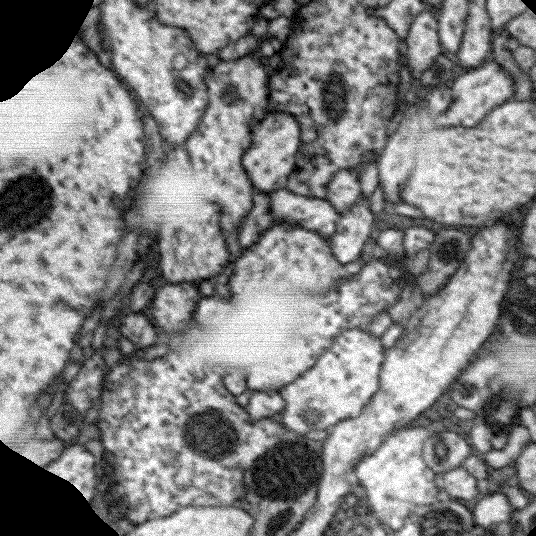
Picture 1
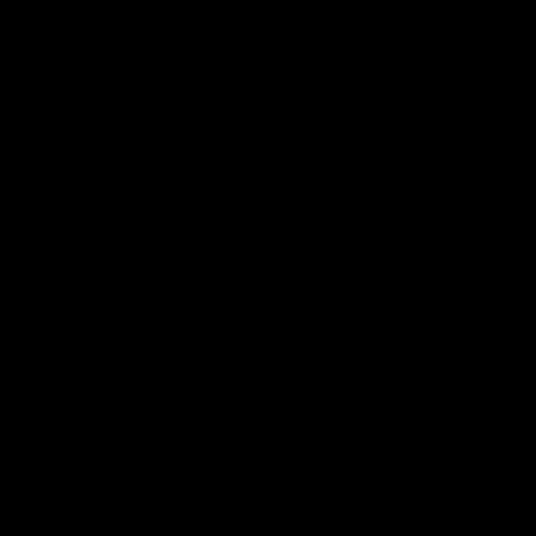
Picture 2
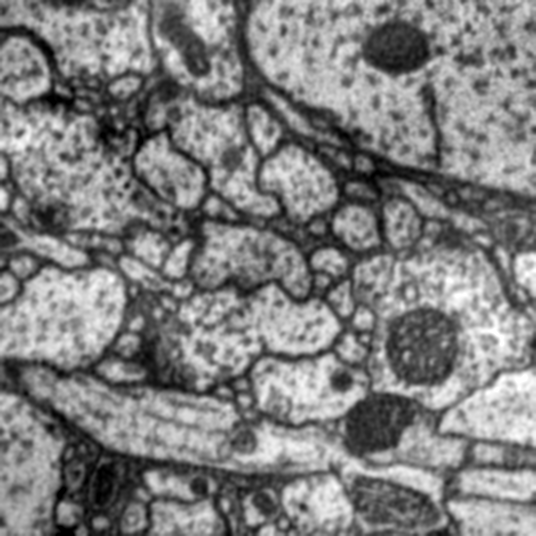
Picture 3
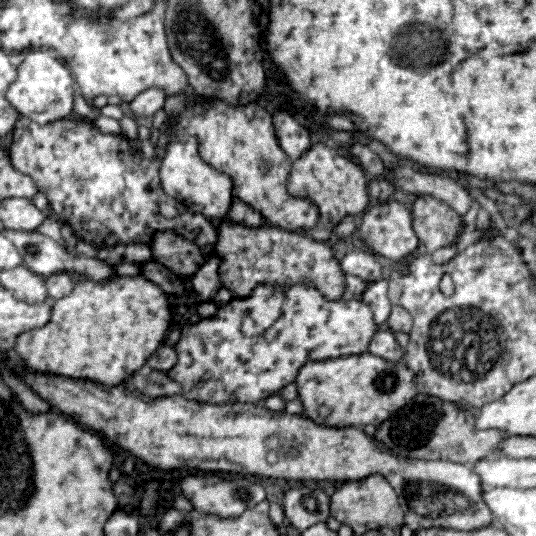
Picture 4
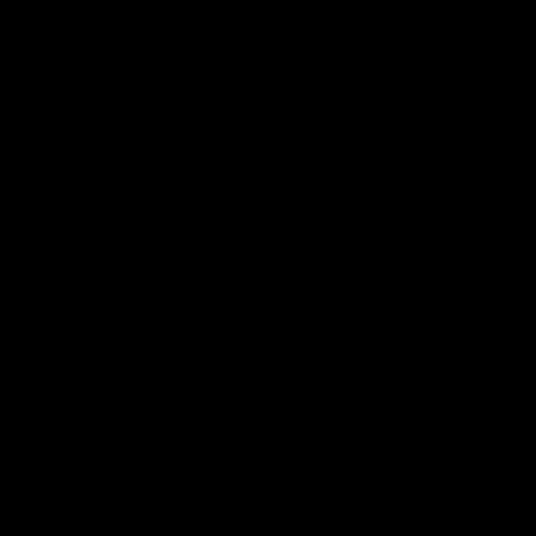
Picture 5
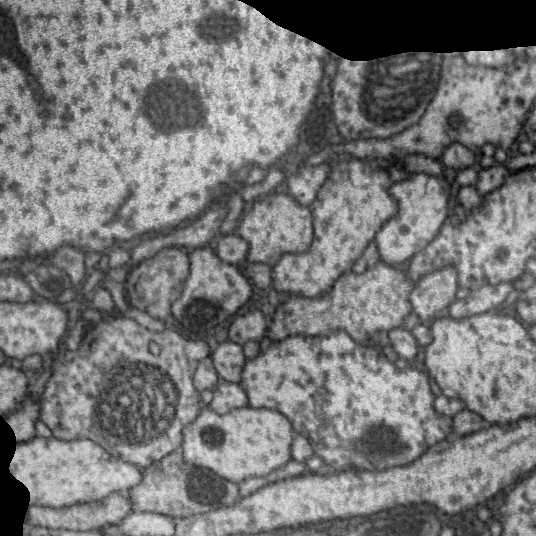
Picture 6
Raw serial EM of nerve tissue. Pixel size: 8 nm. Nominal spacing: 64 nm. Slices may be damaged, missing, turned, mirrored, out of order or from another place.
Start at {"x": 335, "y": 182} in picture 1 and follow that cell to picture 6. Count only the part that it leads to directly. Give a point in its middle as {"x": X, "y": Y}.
{"x": 438, "y": 289}

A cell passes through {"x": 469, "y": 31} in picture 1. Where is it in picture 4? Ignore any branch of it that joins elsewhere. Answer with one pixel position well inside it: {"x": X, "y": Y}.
{"x": 26, "y": 287}

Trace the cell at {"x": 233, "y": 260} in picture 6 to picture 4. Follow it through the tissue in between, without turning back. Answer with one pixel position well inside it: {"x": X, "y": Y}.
{"x": 380, "y": 190}

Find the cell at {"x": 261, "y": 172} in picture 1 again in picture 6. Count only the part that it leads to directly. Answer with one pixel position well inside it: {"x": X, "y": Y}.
{"x": 424, "y": 200}

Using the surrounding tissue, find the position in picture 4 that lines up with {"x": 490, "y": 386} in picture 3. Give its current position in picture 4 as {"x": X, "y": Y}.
{"x": 532, "y": 379}

